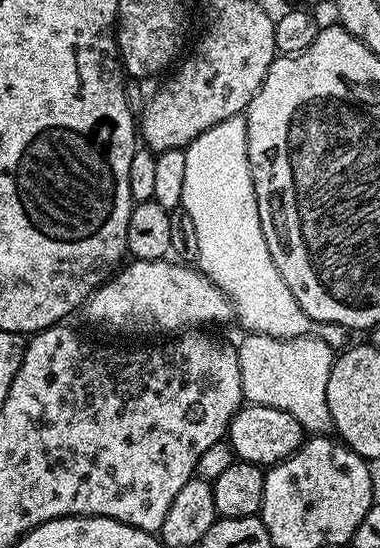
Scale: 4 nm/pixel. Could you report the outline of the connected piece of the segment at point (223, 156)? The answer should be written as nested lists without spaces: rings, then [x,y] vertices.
[[[243,116],[231,117],[206,131],[202,131],[202,135],[195,137],[186,146],[184,154],[186,155],[186,180],[182,183],[180,204],[186,211],[186,215],[190,215],[191,221],[194,222],[194,231],[198,234],[198,268],[201,273],[206,274],[231,299],[235,320],[237,322],[240,320],[245,325],[245,330],[254,333],[270,335],[271,337],[307,337],[311,334],[313,337],[322,339],[333,351],[343,350],[349,344],[350,330],[341,325],[328,325],[324,321],[311,321],[306,315],[306,311],[302,311],[302,307],[298,307],[298,299],[294,299],[290,287],[286,287],[286,279],[282,279],[282,275],[278,275],[278,267],[274,267],[274,259],[270,255],[270,247],[266,247],[266,235],[262,235],[262,223],[258,219],[258,199],[254,195],[254,179],[252,178],[250,159],[248,158],[247,120]]]

